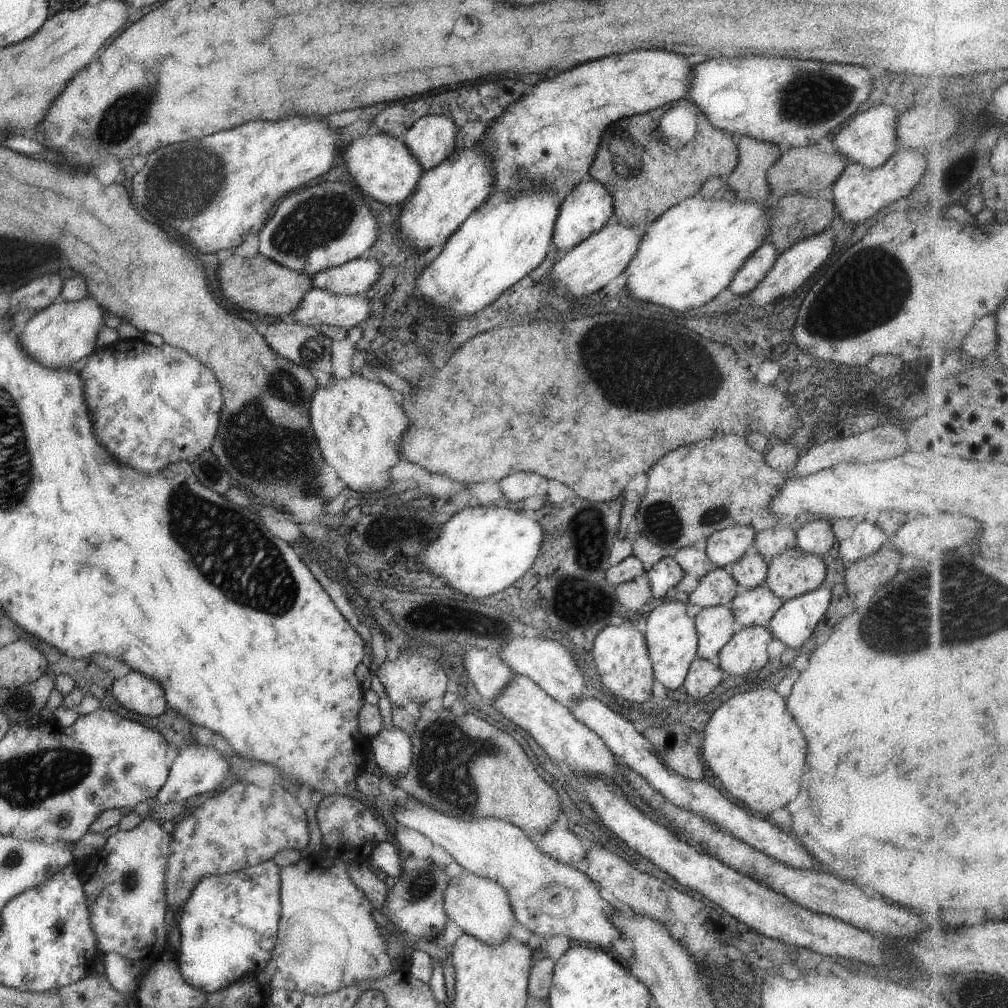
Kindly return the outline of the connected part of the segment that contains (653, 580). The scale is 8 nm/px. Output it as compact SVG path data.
M667 556L653 564L647 571L651 596L663 599L667 590L673 588L684 574L682 567L673 560L673 557Z

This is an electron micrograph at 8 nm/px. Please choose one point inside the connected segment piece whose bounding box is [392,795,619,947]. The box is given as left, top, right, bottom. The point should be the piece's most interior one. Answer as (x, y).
(549, 898)

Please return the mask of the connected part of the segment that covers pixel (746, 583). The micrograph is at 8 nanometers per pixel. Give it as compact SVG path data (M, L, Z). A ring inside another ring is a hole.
M748 550L732 563L730 576L740 589L754 588L765 581L767 566L756 550Z

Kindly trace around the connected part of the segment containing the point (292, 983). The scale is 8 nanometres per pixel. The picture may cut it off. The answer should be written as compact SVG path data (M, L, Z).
M320 854L299 858L295 864L281 867L278 873L280 916L273 949L265 968L255 974L264 989L286 989L309 995L325 995L364 979L377 979L404 966L405 960L389 959L384 952L381 928L373 921L373 908L353 886L346 874L346 864Z

